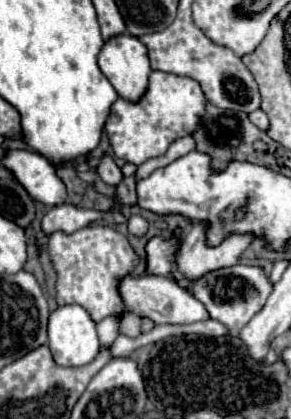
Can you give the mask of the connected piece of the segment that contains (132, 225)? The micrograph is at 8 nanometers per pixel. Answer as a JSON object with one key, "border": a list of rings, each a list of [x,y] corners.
{"border":[[[132,216],[132,218],[128,218],[128,230],[134,236],[144,236],[148,230],[148,222],[142,216]]]}

